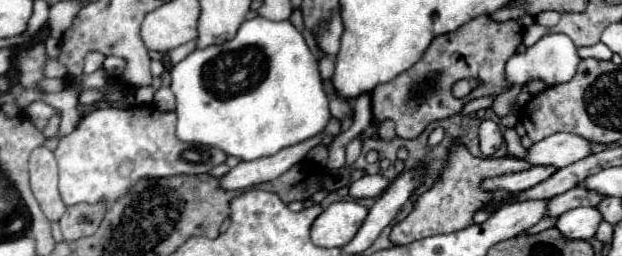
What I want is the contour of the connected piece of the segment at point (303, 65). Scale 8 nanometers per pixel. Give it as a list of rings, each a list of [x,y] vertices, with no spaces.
[[[264,16],[246,20],[234,40],[214,44],[204,50],[194,50],[188,58],[178,62],[170,70],[170,88],[176,96],[176,136],[182,142],[214,146],[240,160],[272,156],[282,148],[314,138],[324,132],[332,118],[328,96],[322,90],[318,62],[290,20],[274,22]]]

